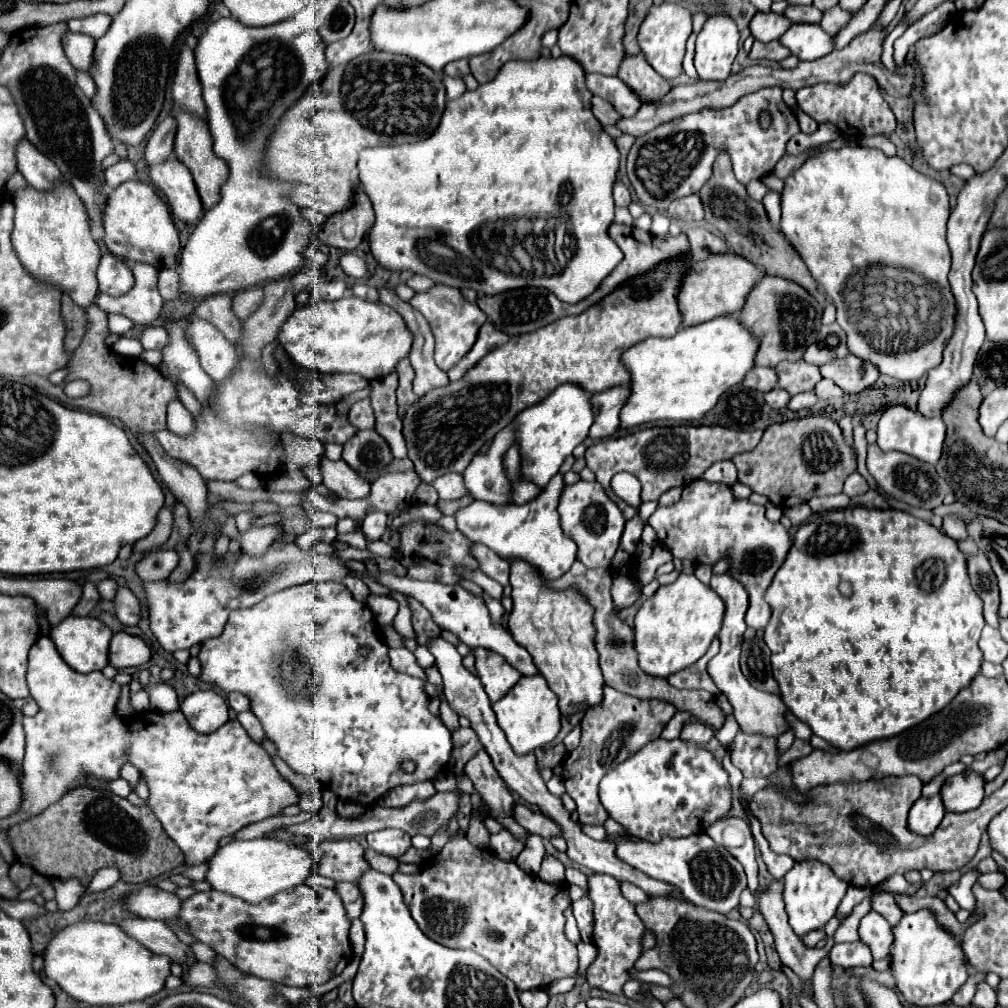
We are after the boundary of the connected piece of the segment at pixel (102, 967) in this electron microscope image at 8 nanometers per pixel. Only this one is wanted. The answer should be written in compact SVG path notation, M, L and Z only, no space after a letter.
M76 922L62 928L44 948L44 974L68 996L90 1006L118 1006L158 994L170 976L166 956L156 956L116 924Z

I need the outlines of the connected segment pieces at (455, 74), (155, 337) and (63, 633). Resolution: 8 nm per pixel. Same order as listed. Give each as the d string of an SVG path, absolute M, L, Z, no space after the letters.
M456 60L456 62L446 64L444 74L446 74L446 76L452 76L452 78L464 78L464 76L468 76L468 74L470 74L468 60Z
M162 326L144 328L140 344L144 346L144 350L164 350L168 346L168 332Z
M68 616L52 632L64 662L76 672L94 672L108 666L108 646L112 630L98 618Z

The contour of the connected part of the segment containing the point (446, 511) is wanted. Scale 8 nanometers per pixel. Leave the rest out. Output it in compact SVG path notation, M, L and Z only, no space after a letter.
M464 496L464 500L438 500L438 510L444 514L444 516L452 516L456 514L456 508L464 506L464 504L470 504L472 498L470 496Z

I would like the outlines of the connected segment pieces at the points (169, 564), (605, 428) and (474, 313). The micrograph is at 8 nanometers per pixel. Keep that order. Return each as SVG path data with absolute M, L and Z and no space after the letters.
M154 550L136 564L136 574L144 576L168 576L178 566L178 554L174 550Z
M616 386L592 396L592 404L596 408L596 420L590 428L590 438L608 438L620 426L620 410L630 396L628 386Z
M436 284L428 292L420 292L410 300L410 306L416 308L432 328L432 334L436 338L434 360L442 372L448 372L450 368L454 368L470 352L470 348L476 342L480 326L486 322L486 314L476 304L470 304L460 290L450 286Z

